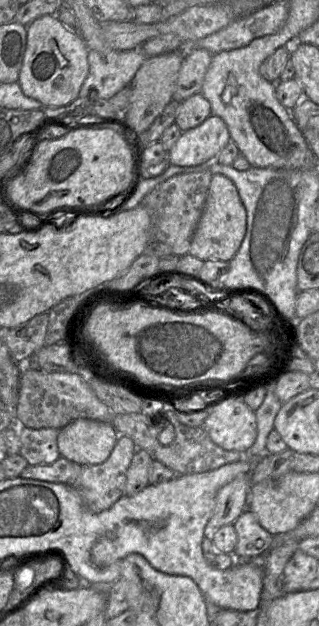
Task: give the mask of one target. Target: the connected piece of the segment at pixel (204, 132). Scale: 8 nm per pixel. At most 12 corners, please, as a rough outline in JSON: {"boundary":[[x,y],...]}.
{"boundary":[[211,114],[182,132],[168,151],[182,167],[209,164],[229,141]]}

